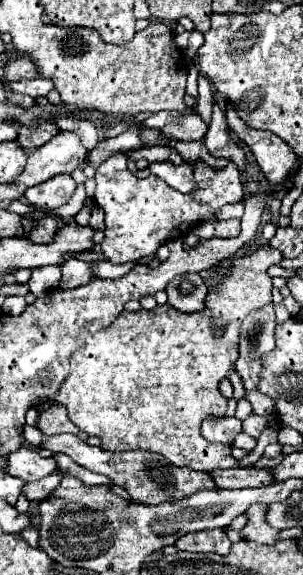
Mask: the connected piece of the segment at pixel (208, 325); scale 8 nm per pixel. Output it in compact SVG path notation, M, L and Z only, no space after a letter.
M263 246L251 256L235 258L221 282L209 290L205 308L195 314L177 312L171 304L157 306L155 310L123 310L109 328L95 332L87 344L71 356L71 372L55 394L55 402L67 408L69 418L83 432L99 436L103 450L149 450L165 456L175 466L189 466L203 472L235 468L237 460L229 454L229 448L207 442L201 436L201 422L211 416L223 416L227 410L227 398L221 396L219 382L233 370L239 358L241 322L249 312L271 304L273 284L267 270L281 260L283 254L271 246Z

